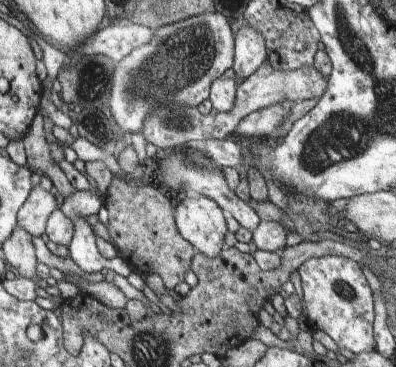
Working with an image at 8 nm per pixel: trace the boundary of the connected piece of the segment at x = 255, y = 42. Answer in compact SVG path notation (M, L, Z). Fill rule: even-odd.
M246 24L239 27L234 38L233 71L236 78L244 82L267 58L262 34Z

